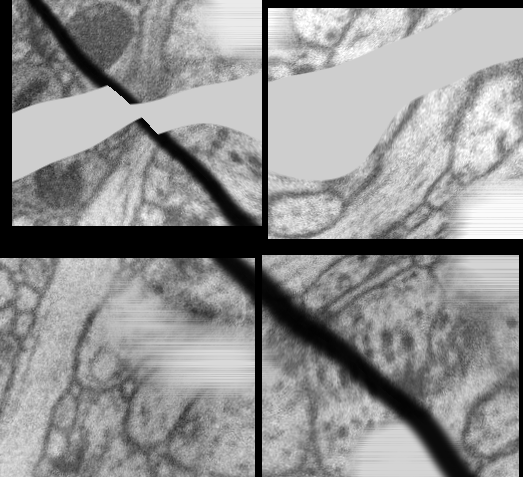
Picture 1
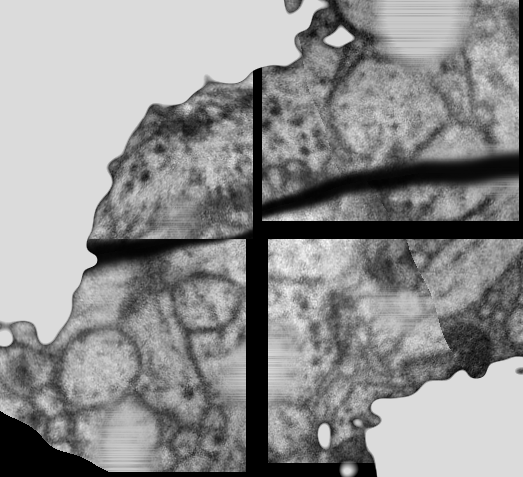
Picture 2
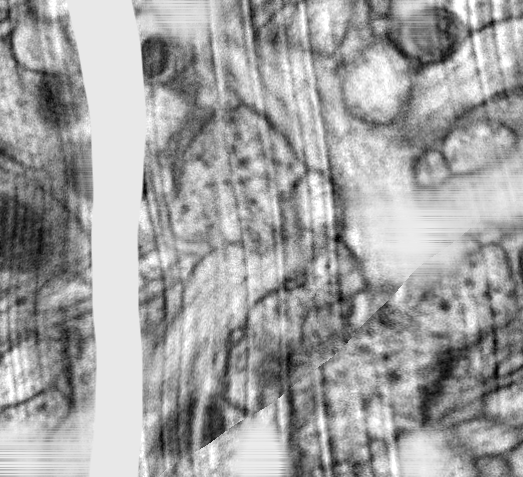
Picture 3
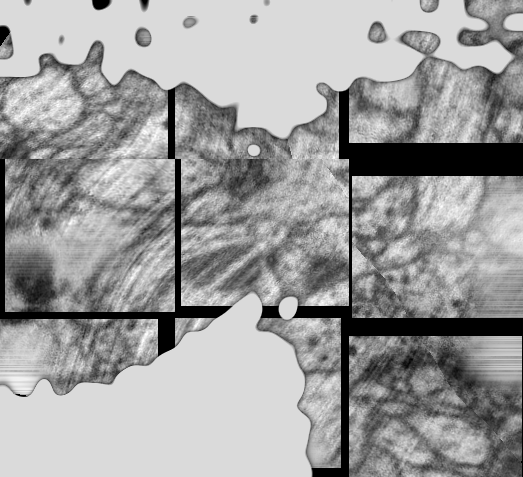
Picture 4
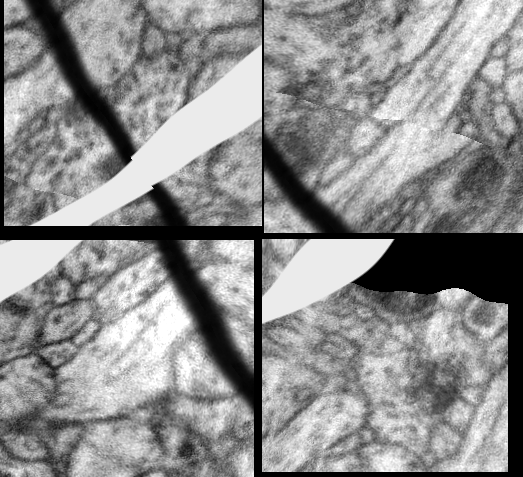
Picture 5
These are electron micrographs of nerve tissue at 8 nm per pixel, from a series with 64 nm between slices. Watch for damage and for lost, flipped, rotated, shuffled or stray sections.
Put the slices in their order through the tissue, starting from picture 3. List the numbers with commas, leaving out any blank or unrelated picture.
3, 4, 2, 1, 5

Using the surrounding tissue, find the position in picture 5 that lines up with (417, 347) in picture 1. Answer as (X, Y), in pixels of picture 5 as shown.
(68, 134)

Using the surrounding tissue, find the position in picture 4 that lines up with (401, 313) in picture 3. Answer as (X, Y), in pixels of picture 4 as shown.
(395, 309)

